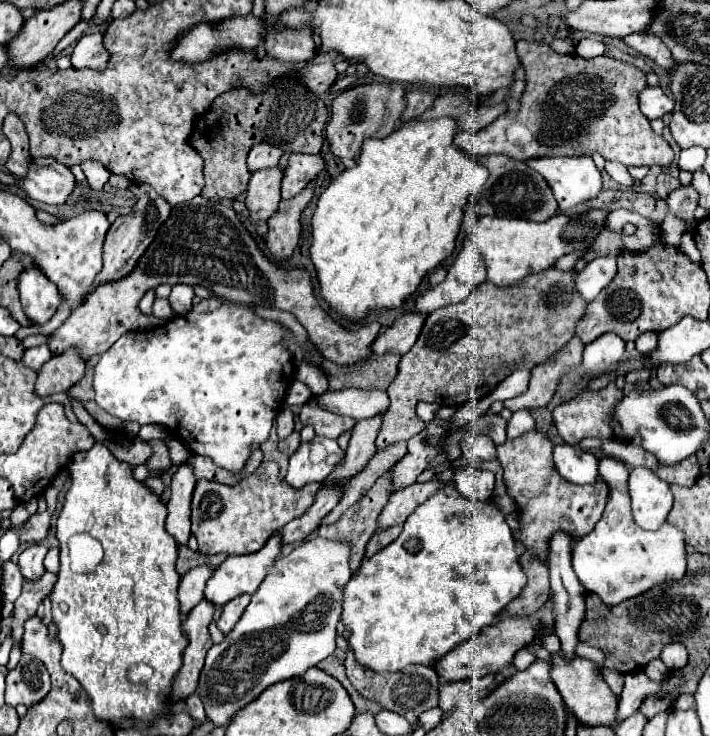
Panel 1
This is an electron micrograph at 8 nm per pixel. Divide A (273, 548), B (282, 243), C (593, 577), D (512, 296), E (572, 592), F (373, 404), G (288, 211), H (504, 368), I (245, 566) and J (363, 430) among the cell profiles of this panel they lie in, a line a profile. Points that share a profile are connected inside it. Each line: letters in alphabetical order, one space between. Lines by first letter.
A I
B G
C
D H
E
F
J

